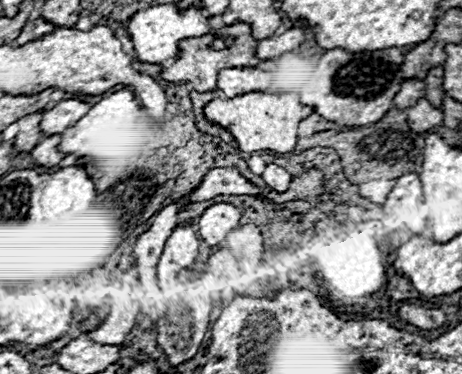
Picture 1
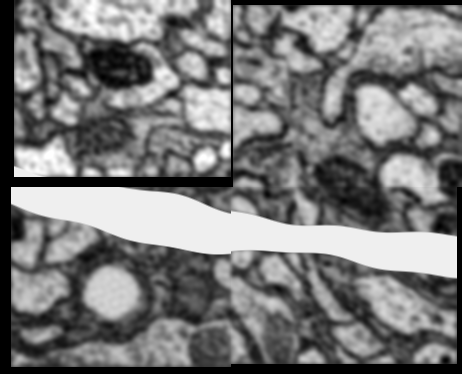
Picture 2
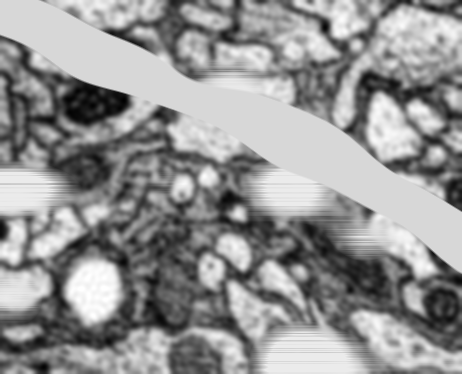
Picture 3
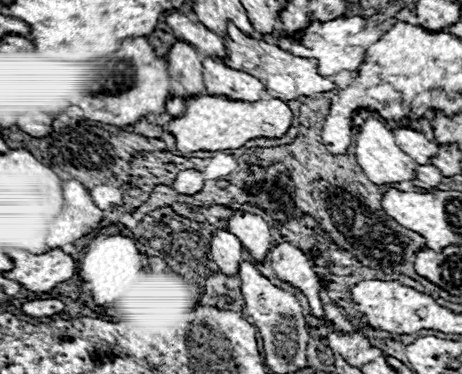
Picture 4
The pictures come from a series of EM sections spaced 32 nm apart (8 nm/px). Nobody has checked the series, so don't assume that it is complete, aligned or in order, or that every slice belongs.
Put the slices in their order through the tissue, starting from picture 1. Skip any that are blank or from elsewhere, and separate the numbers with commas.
1, 2, 3, 4

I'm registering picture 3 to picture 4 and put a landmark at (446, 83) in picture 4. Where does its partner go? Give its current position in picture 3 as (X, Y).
(456, 59)

